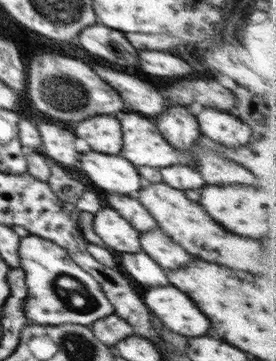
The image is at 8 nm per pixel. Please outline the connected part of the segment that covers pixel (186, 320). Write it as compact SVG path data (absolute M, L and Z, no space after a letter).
M156 287L144 293L144 303L150 311L174 333L186 337L200 337L210 331L210 321L206 315L176 287Z

